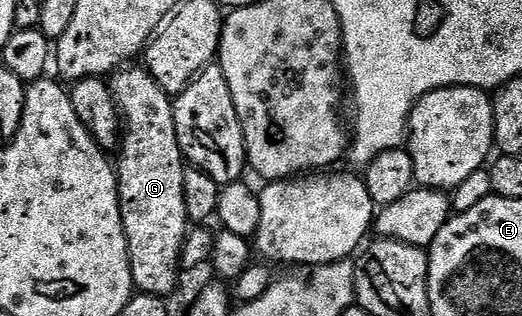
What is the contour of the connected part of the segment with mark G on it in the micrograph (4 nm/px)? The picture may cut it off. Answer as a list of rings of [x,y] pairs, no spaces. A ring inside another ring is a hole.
[[[132,68],[121,69],[111,79],[110,89],[117,111],[122,112],[126,119],[126,125],[122,130],[122,145],[118,150],[118,155],[120,154],[118,181],[120,184],[122,224],[126,232],[128,258],[132,269],[132,285],[142,294],[168,296],[175,290],[180,281],[182,271],[180,254],[183,252],[184,239],[188,237],[190,229],[188,213],[186,212],[186,196],[184,195],[186,159],[180,150],[178,136],[176,135],[173,99],[153,80],[147,69],[128,69]]]

